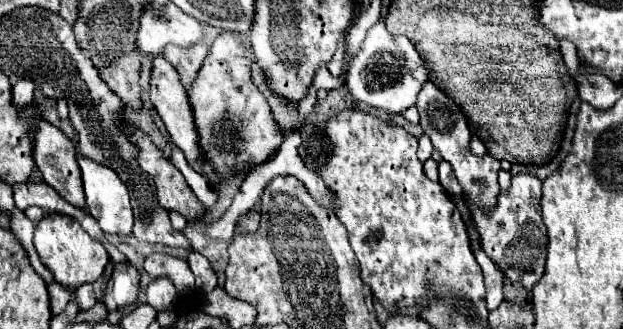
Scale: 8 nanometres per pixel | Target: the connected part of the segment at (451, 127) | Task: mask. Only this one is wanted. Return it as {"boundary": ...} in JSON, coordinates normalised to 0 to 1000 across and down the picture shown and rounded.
{"boundary":[[[685,249],[679,274],[673,280],[669,298],[669,334],[676,347],[676,389],[689,407],[695,444],[708,462],[708,474],[727,505],[727,523],[746,578],[769,626],[791,626],[795,596],[801,590],[801,559],[798,559],[798,523],[801,523],[801,486],[778,474],[769,480],[753,456],[753,419],[750,419],[750,359],[740,347],[737,322],[714,286],[708,280],[695,249]]]}

